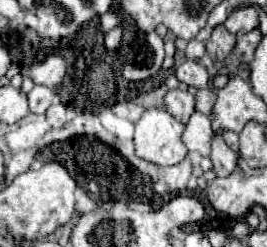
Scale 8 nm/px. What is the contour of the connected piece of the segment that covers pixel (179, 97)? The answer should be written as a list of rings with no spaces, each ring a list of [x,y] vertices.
[[[173,89],[173,91],[169,91],[165,95],[165,107],[167,107],[167,111],[175,119],[179,119],[183,123],[187,123],[191,113],[195,111],[193,105],[195,105],[195,99],[193,99],[193,95],[187,89]]]

